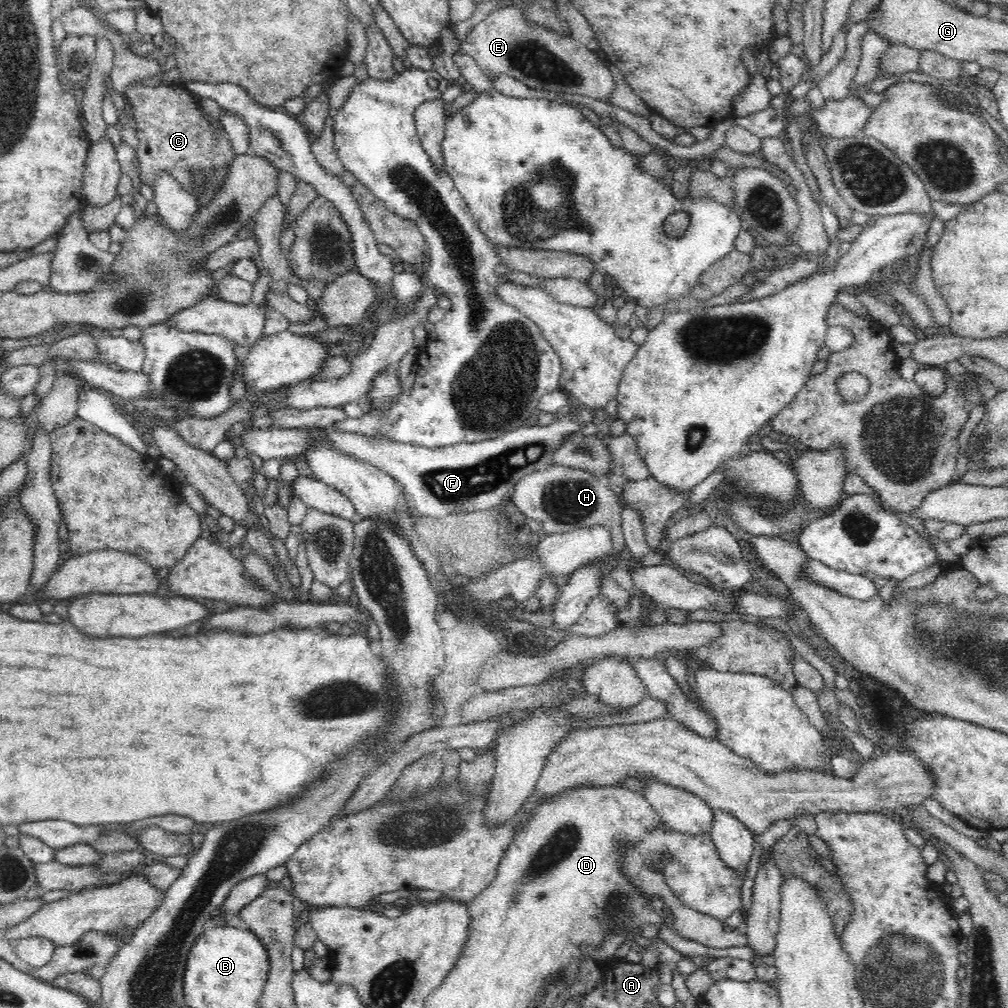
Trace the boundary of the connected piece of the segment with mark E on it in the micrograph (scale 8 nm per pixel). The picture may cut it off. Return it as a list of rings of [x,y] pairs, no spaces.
[[[521,4],[488,12],[486,18],[468,32],[459,48],[476,60],[489,79],[507,74],[527,87],[538,89],[540,86],[554,95],[566,92],[607,102],[616,86],[610,69],[593,50],[571,36],[560,35],[550,27],[542,27],[526,19],[524,5]]]

